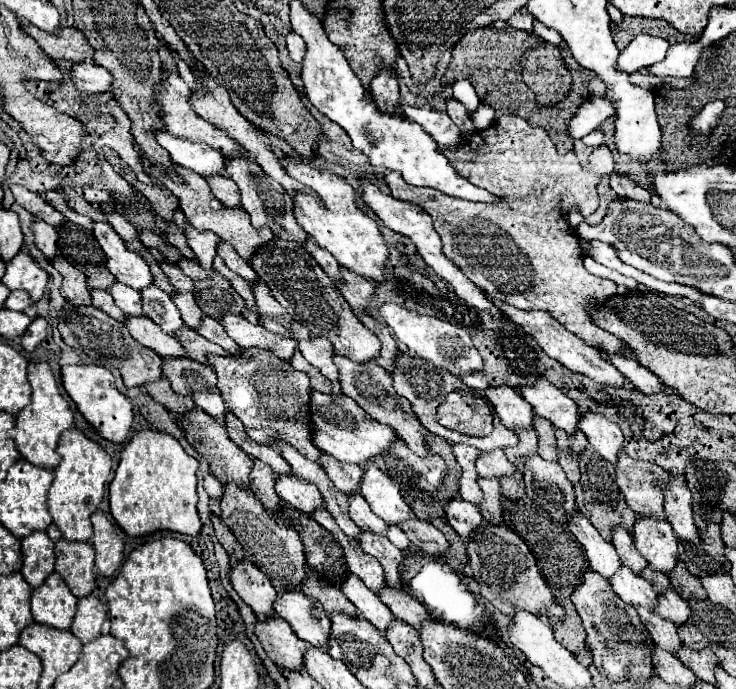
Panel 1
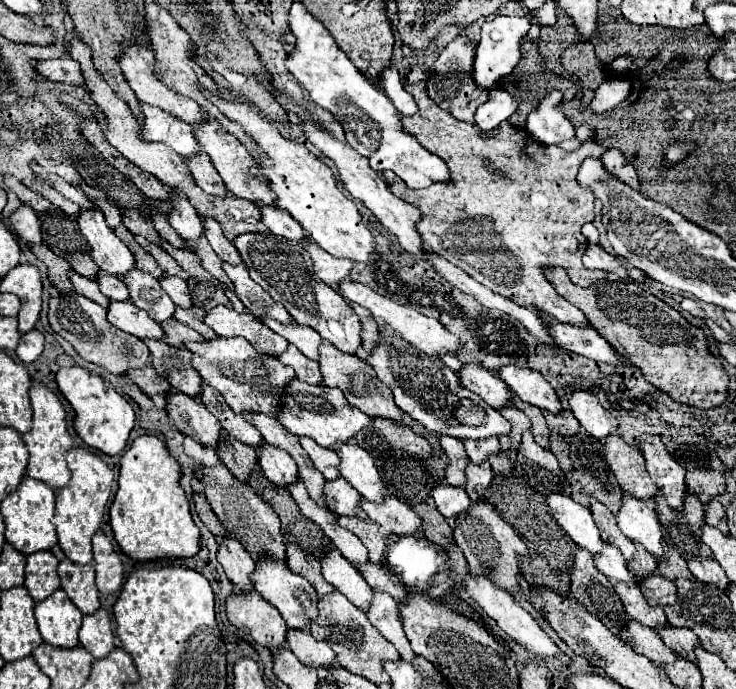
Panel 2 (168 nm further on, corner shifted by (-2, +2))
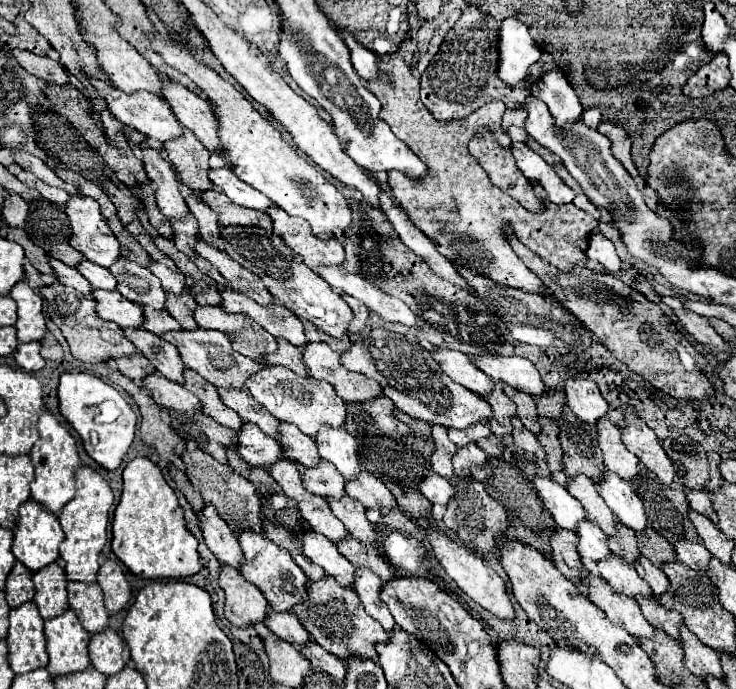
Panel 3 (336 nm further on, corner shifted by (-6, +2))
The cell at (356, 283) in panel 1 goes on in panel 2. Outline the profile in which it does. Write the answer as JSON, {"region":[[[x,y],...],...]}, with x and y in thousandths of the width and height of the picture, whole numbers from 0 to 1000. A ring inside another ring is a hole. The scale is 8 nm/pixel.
{"region":[[[410,348],[408,351],[424,372],[427,380],[427,395],[429,401],[443,409],[448,418],[459,421],[459,415],[476,403],[476,389],[478,389],[478,377],[467,377],[467,374],[454,374],[451,369],[443,369],[432,354],[427,354],[424,348]]]}

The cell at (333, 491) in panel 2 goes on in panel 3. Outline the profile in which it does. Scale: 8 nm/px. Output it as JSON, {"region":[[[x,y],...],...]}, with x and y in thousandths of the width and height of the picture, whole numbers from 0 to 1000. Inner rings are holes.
{"region":[[[435,668],[427,679],[410,682],[410,705],[432,720],[448,720],[448,723],[467,720],[467,694],[443,668]]]}

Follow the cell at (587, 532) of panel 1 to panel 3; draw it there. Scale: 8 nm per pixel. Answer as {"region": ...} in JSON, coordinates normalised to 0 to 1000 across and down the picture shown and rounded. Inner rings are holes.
{"region":[[[728,691],[723,697],[726,711],[739,729],[739,737],[750,746],[753,758],[769,769],[780,772],[780,763],[796,749],[791,740],[791,731],[772,717],[772,711],[761,702],[755,702],[750,694]]]}

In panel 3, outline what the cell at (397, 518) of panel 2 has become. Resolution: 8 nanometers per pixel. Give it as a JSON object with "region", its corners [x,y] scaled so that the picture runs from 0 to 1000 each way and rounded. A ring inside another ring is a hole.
{"region":[[[489,685],[484,694],[470,697],[470,717],[489,726],[497,737],[519,737],[527,743],[538,726],[530,717],[530,711],[503,685]]]}

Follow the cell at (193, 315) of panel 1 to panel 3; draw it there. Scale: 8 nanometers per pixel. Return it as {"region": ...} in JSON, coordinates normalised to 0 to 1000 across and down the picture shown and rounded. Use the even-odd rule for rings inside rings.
{"region":[[[209,377],[201,383],[201,392],[204,392],[212,403],[220,406],[220,418],[223,418],[223,421],[231,421],[231,424],[236,424],[236,427],[247,427],[247,421],[250,421],[250,406],[253,406],[247,395],[234,395],[234,392],[228,392],[226,386],[220,386],[220,383],[209,380]]]}

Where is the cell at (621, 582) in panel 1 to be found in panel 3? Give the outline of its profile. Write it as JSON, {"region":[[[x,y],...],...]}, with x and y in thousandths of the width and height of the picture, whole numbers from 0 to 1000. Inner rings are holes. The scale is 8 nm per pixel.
{"region":[[[793,752],[791,758],[785,758],[783,763],[783,775],[785,775],[785,804],[791,807],[791,813],[799,816],[813,816],[818,810],[823,810],[823,804],[829,804],[826,798],[826,778],[799,752]]]}

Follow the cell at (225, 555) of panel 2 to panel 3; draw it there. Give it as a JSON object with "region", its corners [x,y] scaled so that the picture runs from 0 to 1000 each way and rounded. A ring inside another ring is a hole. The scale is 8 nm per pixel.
{"region":[[[277,731],[274,743],[269,746],[269,755],[272,755],[272,769],[274,769],[274,778],[280,784],[280,792],[288,798],[288,804],[302,819],[313,819],[313,821],[323,824],[326,813],[329,813],[329,798],[323,792],[318,772],[296,749],[291,734]]]}

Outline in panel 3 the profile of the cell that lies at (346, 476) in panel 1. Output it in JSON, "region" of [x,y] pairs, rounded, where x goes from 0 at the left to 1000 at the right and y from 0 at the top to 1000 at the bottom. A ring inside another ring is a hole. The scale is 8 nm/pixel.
{"region":[[[380,612],[378,621],[378,644],[391,668],[399,668],[408,676],[429,676],[435,659],[427,647],[427,639],[399,621],[394,612]]]}

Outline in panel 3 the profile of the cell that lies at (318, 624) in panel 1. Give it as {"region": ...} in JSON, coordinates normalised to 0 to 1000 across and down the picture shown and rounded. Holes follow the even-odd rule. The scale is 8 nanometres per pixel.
{"region":[[[329,769],[323,772],[323,787],[329,792],[329,801],[332,801],[332,816],[326,821],[326,833],[342,845],[364,871],[364,877],[370,880],[370,885],[378,885],[378,888],[394,888],[399,877],[416,871],[416,833],[399,819],[399,813],[394,810],[394,804],[375,792],[370,784],[353,778],[353,775],[345,775],[342,769]]]}

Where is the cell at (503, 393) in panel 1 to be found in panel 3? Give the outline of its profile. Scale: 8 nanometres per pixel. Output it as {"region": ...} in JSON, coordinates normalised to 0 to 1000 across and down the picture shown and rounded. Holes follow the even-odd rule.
{"region":[[[592,505],[587,511],[590,522],[598,528],[598,534],[603,537],[603,543],[609,543],[617,554],[633,560],[636,566],[647,569],[647,572],[658,572],[666,569],[668,552],[644,531],[644,525],[620,508],[603,508],[603,505]]]}

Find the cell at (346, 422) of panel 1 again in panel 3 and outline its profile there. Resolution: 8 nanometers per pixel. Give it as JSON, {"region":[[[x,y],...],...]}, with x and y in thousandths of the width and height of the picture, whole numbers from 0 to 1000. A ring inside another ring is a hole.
{"region":[[[361,528],[356,537],[342,543],[332,554],[332,560],[340,569],[340,575],[348,583],[353,583],[372,607],[389,610],[389,612],[405,618],[405,624],[413,627],[416,633],[427,633],[432,627],[435,615],[448,615],[448,618],[459,621],[470,610],[470,586],[465,578],[459,578],[454,572],[454,563],[446,554],[427,552],[421,546],[418,549],[405,546],[391,534]]]}

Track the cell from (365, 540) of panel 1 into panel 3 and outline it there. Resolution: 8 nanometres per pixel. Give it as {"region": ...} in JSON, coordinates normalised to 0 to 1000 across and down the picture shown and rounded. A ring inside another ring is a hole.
{"region":[[[465,720],[462,726],[457,723],[443,723],[451,746],[473,766],[473,772],[486,781],[495,790],[508,790],[511,787],[511,772],[508,763],[500,758],[497,752],[497,737],[476,723],[476,720]]]}

